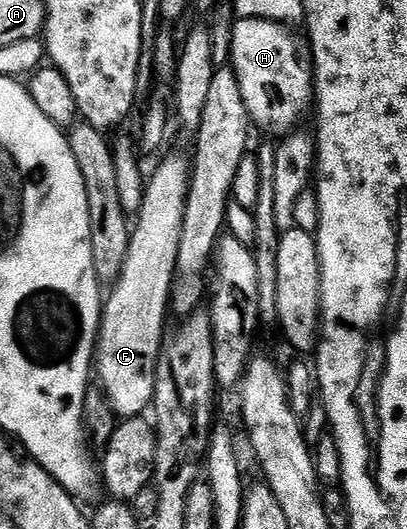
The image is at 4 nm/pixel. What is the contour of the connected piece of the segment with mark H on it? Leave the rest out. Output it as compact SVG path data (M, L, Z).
M239 18L237 24L239 26L235 26L231 30L231 34L235 38L239 38L239 42L235 42L231 46L231 59L229 59L230 65L234 67L236 72L236 77L239 80L241 96L244 97L244 103L247 106L247 114L250 118L250 121L254 123L257 127L264 126L267 130L285 130L284 132L290 131L295 121L298 120L299 117L302 116L303 113L308 113L309 107L313 102L313 90L312 90L312 82L313 82L313 59L309 53L309 46L306 41L302 37L298 38L297 35L294 34L291 30L286 30L288 27L284 25L282 22L274 22L265 18Z

